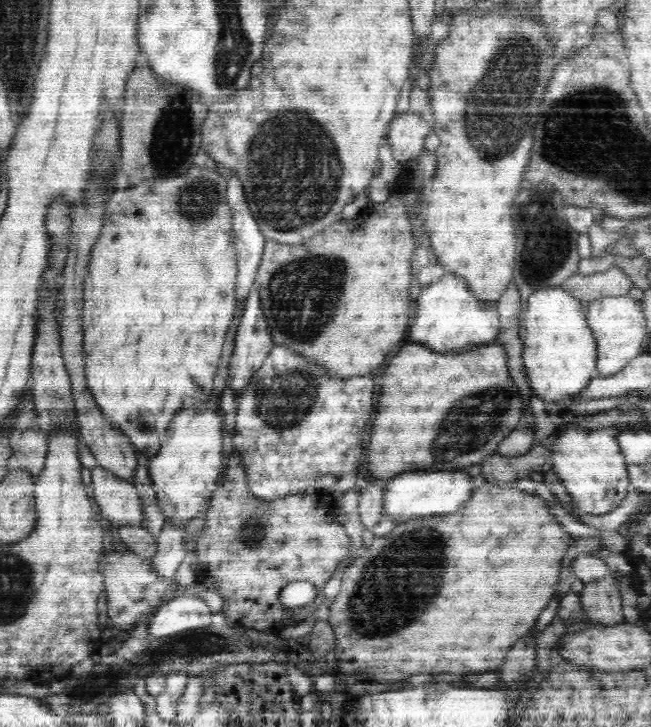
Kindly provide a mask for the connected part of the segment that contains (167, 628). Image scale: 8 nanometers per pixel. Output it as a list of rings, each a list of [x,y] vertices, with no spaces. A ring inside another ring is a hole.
[[[186,591],[182,597],[162,605],[153,614],[147,626],[149,638],[158,639],[164,636],[202,628],[212,624],[213,613],[194,593]]]

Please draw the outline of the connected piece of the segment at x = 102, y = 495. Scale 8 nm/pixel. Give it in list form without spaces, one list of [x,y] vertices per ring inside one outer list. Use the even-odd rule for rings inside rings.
[[[102,467],[87,471],[95,509],[104,524],[140,526],[146,522],[146,503],[139,488]]]

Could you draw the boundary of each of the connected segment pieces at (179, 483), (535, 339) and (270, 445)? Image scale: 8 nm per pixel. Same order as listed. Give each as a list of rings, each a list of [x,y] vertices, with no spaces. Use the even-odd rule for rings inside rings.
[[[214,404],[206,410],[196,410],[196,408],[186,408],[184,412],[177,412],[173,416],[172,422],[168,424],[164,442],[157,451],[156,456],[149,462],[150,479],[156,491],[156,503],[162,518],[172,517],[177,526],[186,524],[189,519],[194,520],[200,516],[206,502],[211,501],[212,494],[217,488],[217,478],[222,471],[222,414],[214,410]]]
[[[560,285],[538,289],[527,298],[525,313],[523,340],[523,364],[528,372],[527,378],[531,384],[531,393],[546,402],[547,406],[558,408],[573,395],[578,394],[588,383],[597,376],[596,370],[596,341],[592,336],[592,329],[585,322],[585,310],[577,304],[576,297],[569,296]]]
[[[273,346],[262,366],[254,374],[252,382],[240,396],[236,408],[236,426],[231,435],[235,453],[240,456],[248,480],[249,491],[261,500],[280,500],[288,495],[304,493],[324,474],[346,475],[357,471],[364,454],[361,446],[364,428],[340,430],[350,426],[368,427],[372,402],[374,402],[374,378],[320,378],[316,366],[300,362],[296,354]]]

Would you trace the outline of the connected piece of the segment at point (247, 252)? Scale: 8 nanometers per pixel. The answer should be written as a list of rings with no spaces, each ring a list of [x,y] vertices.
[[[233,172],[228,181],[228,206],[231,207],[231,231],[234,234],[236,259],[239,260],[235,302],[242,304],[253,291],[253,278],[260,266],[260,256],[264,254],[266,238],[250,212],[243,184]]]

